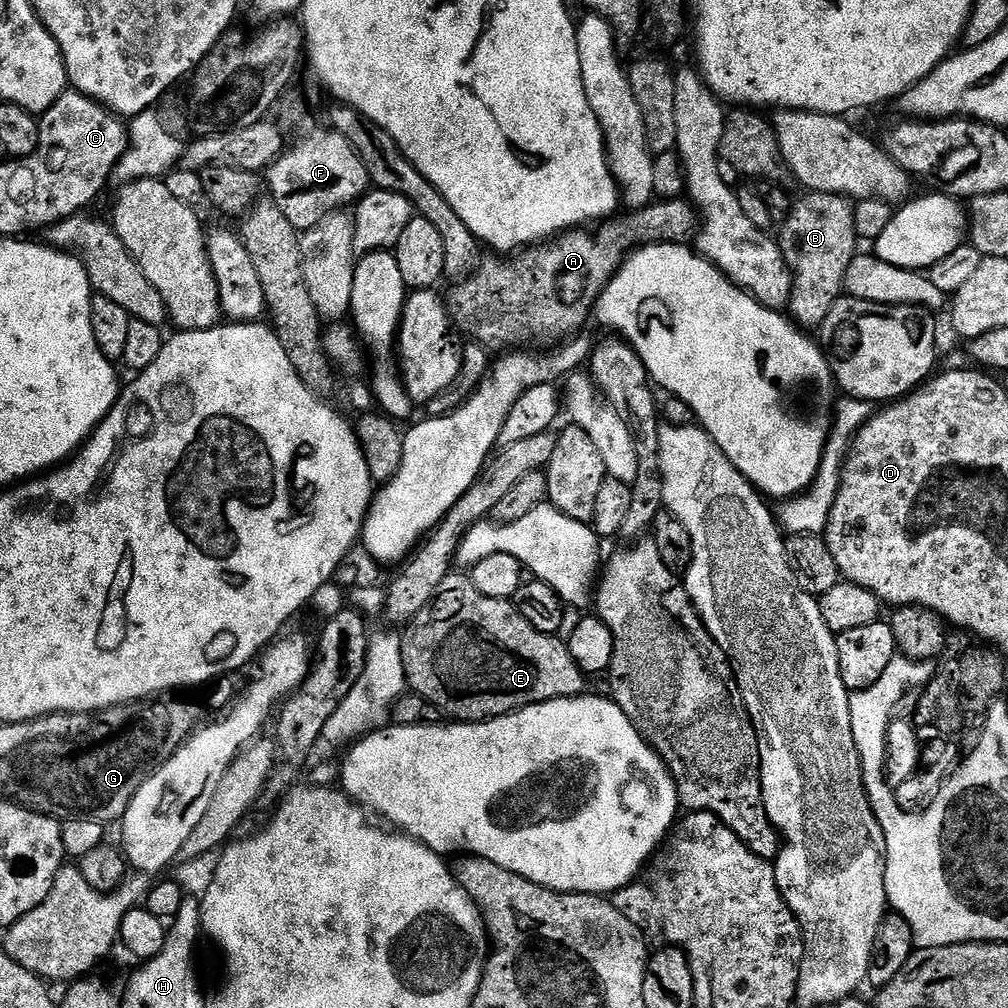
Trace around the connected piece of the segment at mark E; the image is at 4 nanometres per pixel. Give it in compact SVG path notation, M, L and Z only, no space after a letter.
M450 574L446 578L446 582L442 582L442 586L438 590L436 597L412 619L411 624L403 629L402 662L406 666L408 687L415 695L426 698L429 704L438 706L441 713L448 715L449 712L452 715L449 717L456 722L493 720L496 716L505 716L511 712L516 712L518 709L524 708L527 704L541 704L547 700L585 695L586 688L584 688L584 680L586 680L586 674L570 654L567 643L563 639L559 640L561 638L559 635L543 632L532 626L526 620L523 613L516 608L515 603L511 599L490 598L486 594L482 594L482 590L478 590L478 586L474 586L471 575L456 575Z

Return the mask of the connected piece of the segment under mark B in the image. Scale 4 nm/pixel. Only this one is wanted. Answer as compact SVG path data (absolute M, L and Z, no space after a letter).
M808 192L792 205L790 218L782 226L784 232L778 236L778 243L792 267L792 302L790 316L801 329L812 330L827 321L830 310L842 298L844 279L850 270L850 262L858 255L858 237L855 226L856 209L853 201L847 196L830 194L829 192Z

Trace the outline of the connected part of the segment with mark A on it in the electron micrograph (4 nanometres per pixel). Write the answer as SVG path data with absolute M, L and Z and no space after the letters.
M688 198L657 199L639 210L629 211L628 214L629 216L624 216L621 220L609 218L591 230L562 232L547 242L523 249L511 258L492 254L489 260L488 257L481 259L480 267L471 276L459 281L453 287L456 289L453 290L452 297L447 297L446 307L452 315L453 325L465 337L468 335L468 338L483 344L489 350L516 350L521 346L536 346L532 344L559 345L577 335L588 319L593 319L596 299L603 294L604 287L616 275L626 259L626 254L645 244L691 245L702 227L701 213Z

